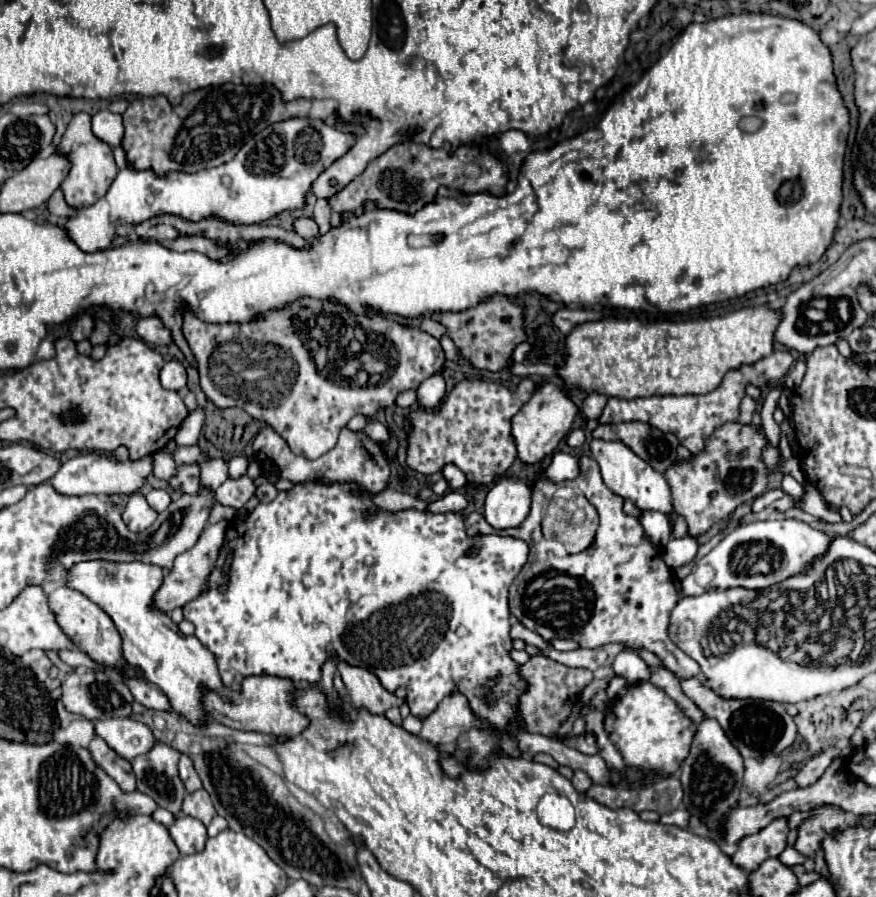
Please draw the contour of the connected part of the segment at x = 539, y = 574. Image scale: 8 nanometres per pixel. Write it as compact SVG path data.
M582 456L580 458L580 476L570 480L570 486L580 488L590 504L596 506L600 514L600 526L592 546L582 550L580 554L558 558L554 554L538 554L538 550L530 550L528 562L524 564L522 572L516 576L514 584L510 586L510 612L530 630L540 634L546 640L556 638L570 638L576 640L582 648L600 648L610 642L620 642L628 648L646 648L654 652L662 664L674 672L680 680L700 676L700 666L684 654L670 638L668 638L668 618L676 602L680 600L678 582L674 582L672 570L664 564L662 548L656 548L644 538L642 526L634 516L624 514L622 504L624 500L610 492L602 482L600 468L594 458Z

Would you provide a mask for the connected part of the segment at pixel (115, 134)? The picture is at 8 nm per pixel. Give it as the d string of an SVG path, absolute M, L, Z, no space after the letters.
M100 110L98 114L92 116L92 132L100 140L106 140L106 144L110 146L120 144L120 136L124 134L124 126L120 130L120 124L122 124L122 116L110 110Z

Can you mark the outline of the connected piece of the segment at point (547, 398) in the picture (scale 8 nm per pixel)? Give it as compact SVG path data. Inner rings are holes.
M546 382L542 390L536 392L522 409L512 418L512 432L518 444L518 458L526 464L538 464L546 456L554 452L558 442L570 432L574 420L578 416L578 406L554 384Z

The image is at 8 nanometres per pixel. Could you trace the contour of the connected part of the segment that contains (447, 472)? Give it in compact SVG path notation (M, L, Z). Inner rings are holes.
M446 464L446 466L442 468L442 474L444 474L444 478L448 480L452 490L462 488L467 482L465 474L454 464Z

